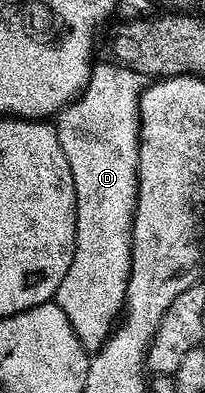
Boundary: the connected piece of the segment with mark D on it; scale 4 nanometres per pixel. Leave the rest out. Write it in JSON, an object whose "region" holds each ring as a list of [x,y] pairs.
{"region":[[[97,61],[92,74],[81,94],[59,114],[54,125],[58,132],[58,144],[66,152],[70,172],[74,176],[76,193],[76,247],[74,260],[58,284],[55,303],[66,312],[66,320],[84,345],[85,350],[95,352],[104,345],[122,311],[128,287],[128,277],[132,271],[132,217],[136,211],[136,189],[138,188],[138,148],[140,147],[140,96],[146,85],[145,75],[117,64],[115,61]]]}

